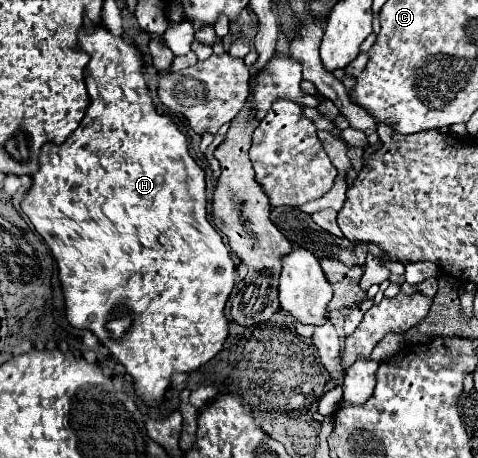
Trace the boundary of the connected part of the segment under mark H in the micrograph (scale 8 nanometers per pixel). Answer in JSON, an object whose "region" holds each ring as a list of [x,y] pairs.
{"region":[[[86,19],[88,33],[86,37],[80,37],[80,47],[90,55],[90,63],[86,67],[86,89],[90,95],[90,107],[86,109],[86,115],[76,131],[70,133],[70,137],[62,145],[46,143],[40,151],[40,171],[32,177],[32,187],[22,199],[22,211],[32,221],[36,231],[42,235],[46,245],[50,247],[56,265],[58,265],[58,279],[64,293],[64,315],[66,321],[76,329],[88,329],[92,331],[98,341],[108,347],[110,357],[124,365],[126,373],[132,375],[132,385],[136,395],[152,407],[158,407],[162,403],[162,397],[166,389],[172,383],[174,373],[192,373],[206,365],[214,355],[218,355],[224,347],[224,341],[228,337],[228,319],[224,315],[224,307],[228,301],[230,291],[234,289],[234,277],[236,267],[230,257],[228,247],[224,245],[218,231],[208,223],[206,217],[206,179],[204,171],[196,165],[196,161],[188,153],[188,141],[184,133],[174,125],[174,121],[166,115],[158,115],[152,99],[148,97],[148,87],[142,75],[142,57],[138,55],[136,47],[132,47],[126,39],[110,35],[106,27],[94,27]]]}

